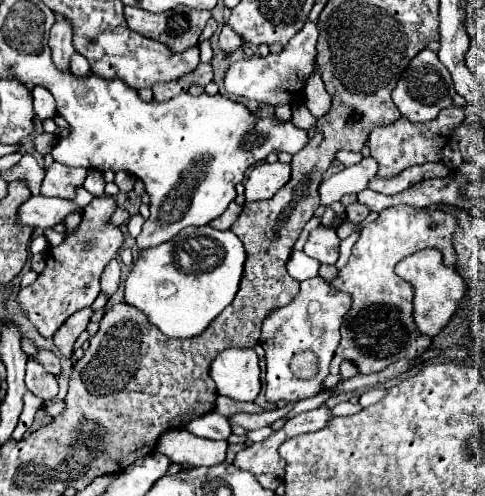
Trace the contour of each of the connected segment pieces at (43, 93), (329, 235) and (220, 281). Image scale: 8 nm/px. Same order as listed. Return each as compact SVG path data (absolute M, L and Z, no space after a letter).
M36 85L32 91L33 107L40 121L53 118L56 115L56 102L52 94L41 85Z
M317 226L311 230L303 252L321 264L335 264L339 258L339 238L333 228Z
M183 228L175 238L139 252L125 280L125 302L141 310L167 338L199 336L235 298L243 276L245 250L231 230Z

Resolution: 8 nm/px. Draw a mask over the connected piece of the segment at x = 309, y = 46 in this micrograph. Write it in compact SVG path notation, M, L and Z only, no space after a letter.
M307 22L283 48L281 54L267 54L267 56L253 56L247 60L239 60L229 66L225 74L225 90L235 96L243 96L267 106L283 106L283 104L301 104L303 90L307 86L307 78L317 72L315 64L315 42L317 42L317 24Z

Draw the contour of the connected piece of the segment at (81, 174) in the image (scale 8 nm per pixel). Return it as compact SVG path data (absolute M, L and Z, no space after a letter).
M53 162L53 166L45 172L41 182L41 196L57 196L57 198L73 198L75 188L83 184L87 176L85 168L69 168Z

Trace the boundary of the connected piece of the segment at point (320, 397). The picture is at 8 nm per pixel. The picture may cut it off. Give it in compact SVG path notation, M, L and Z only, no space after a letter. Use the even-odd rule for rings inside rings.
M326 389L324 392L314 396L313 398L308 398L299 401L294 408L289 411L284 418L291 419L297 414L305 411L309 411L315 408L321 407L328 399L336 396L337 394L333 390Z

